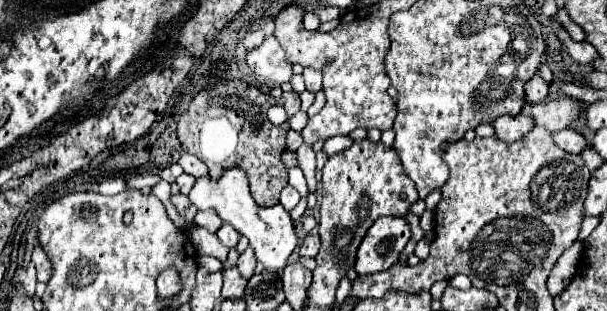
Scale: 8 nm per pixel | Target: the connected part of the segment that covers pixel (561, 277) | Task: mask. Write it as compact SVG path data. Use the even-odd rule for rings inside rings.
M576 241L568 251L562 253L562 257L556 261L556 265L548 277L550 295L558 295L572 281L580 255L582 255L582 241Z

